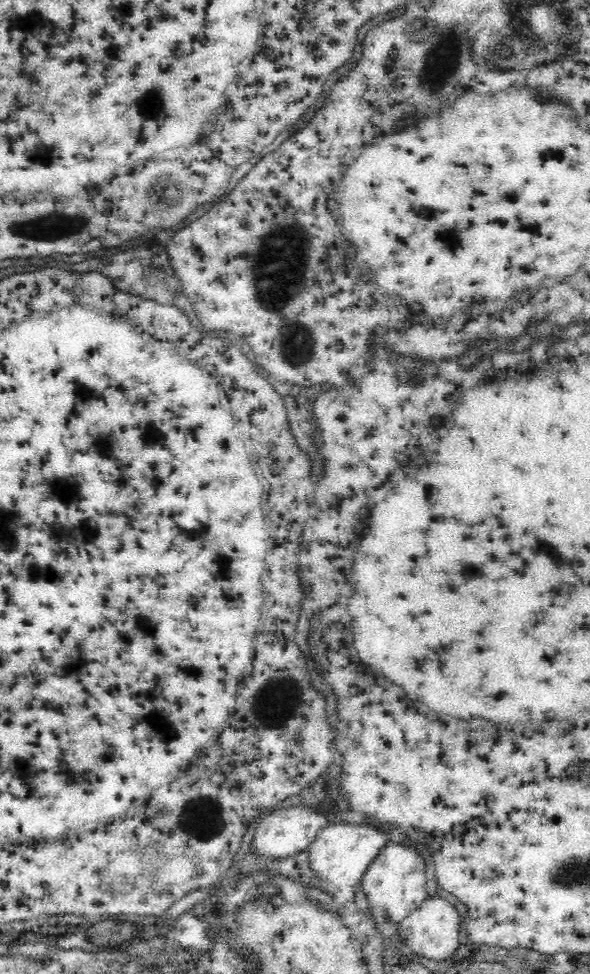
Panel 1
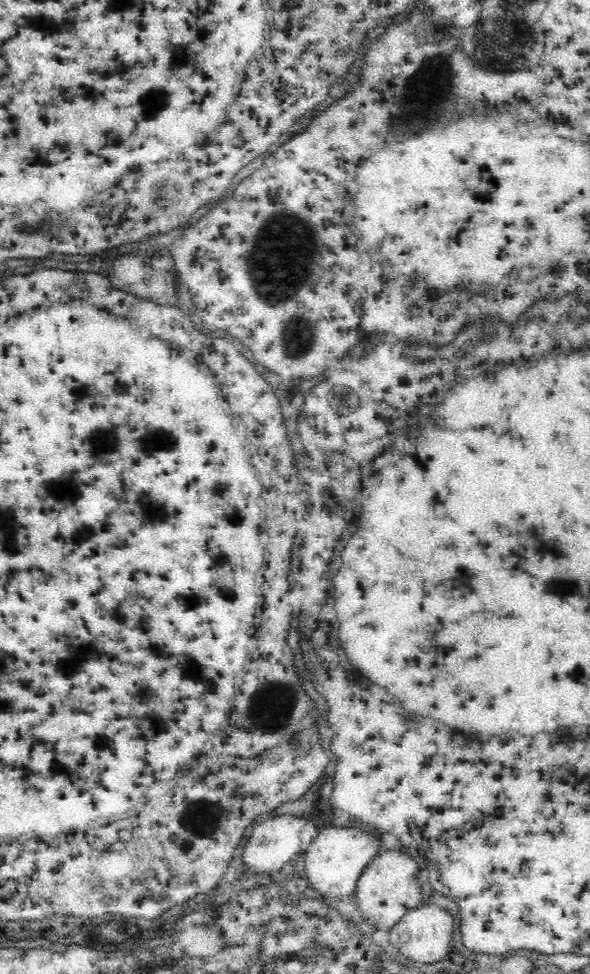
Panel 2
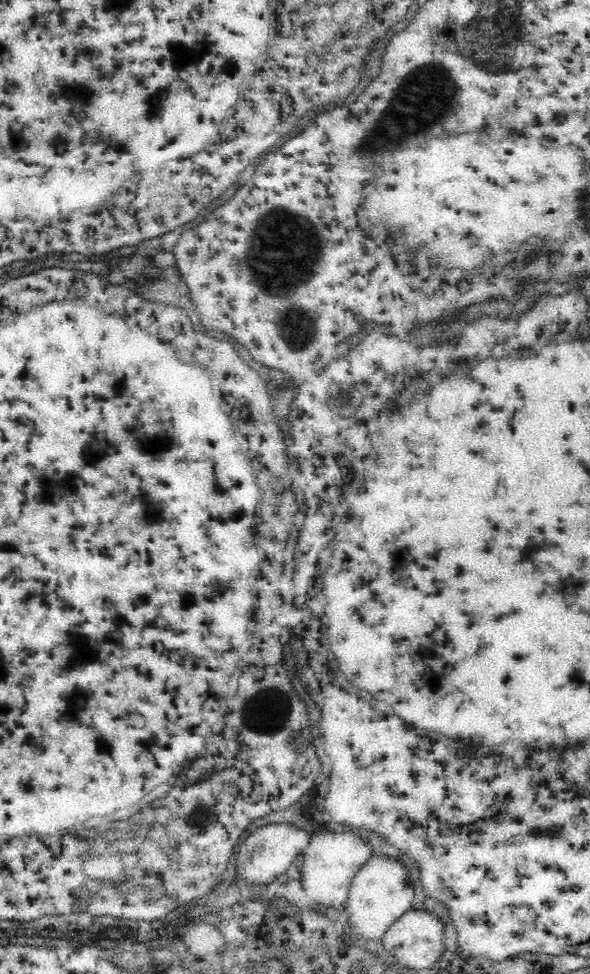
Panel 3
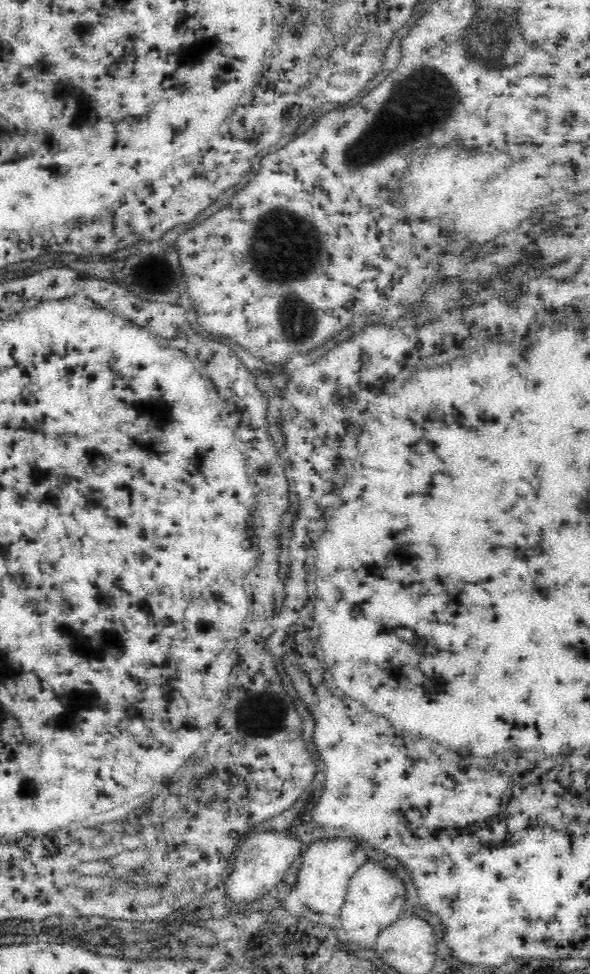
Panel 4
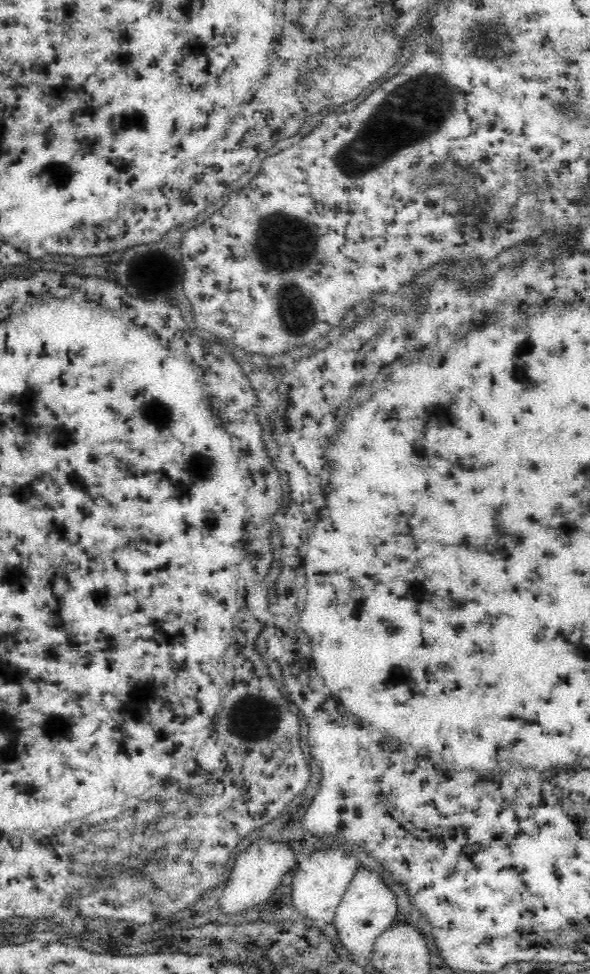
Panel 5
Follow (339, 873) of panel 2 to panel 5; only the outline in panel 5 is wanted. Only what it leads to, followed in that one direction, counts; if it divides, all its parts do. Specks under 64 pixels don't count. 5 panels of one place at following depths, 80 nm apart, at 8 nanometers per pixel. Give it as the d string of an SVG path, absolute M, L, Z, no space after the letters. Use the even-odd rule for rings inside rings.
M330 848L330 850L314 851L304 860L298 860L297 869L294 872L293 880L289 891L292 892L292 903L296 905L296 910L304 914L306 918L312 920L322 920L322 922L333 922L335 910L342 895L348 888L352 877L358 871L358 860L352 852L346 852L344 848Z

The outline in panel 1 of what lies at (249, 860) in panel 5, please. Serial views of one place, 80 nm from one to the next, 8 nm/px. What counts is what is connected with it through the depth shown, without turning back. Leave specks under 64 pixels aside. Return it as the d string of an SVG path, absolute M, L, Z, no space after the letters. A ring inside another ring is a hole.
M294 806L294 808L282 808L276 810L274 814L262 818L262 822L258 824L256 832L254 832L254 840L252 840L252 854L262 854L266 858L288 858L294 856L298 852L305 851L310 843L316 838L319 830L330 824L322 811L314 811L308 807Z

